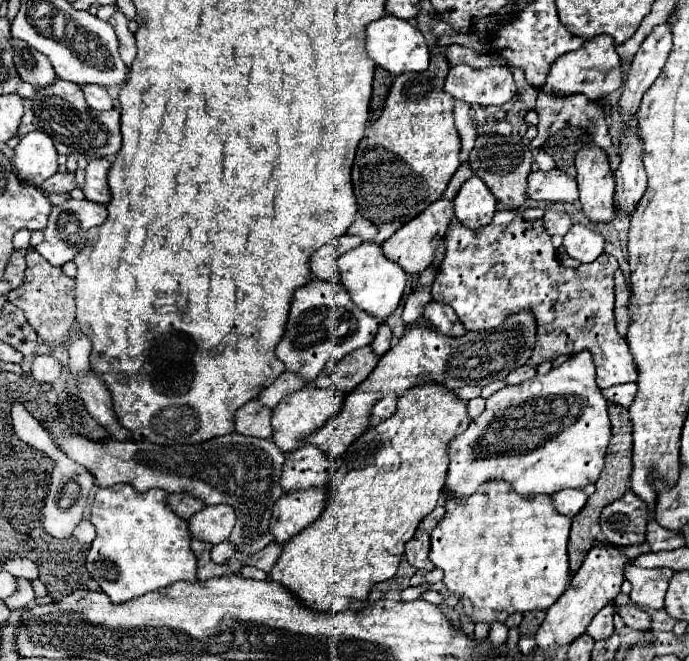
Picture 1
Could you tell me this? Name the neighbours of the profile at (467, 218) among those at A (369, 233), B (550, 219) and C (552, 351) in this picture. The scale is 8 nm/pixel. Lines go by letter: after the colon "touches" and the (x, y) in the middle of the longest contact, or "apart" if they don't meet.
A: apart
B: apart
C: touches (474, 228)

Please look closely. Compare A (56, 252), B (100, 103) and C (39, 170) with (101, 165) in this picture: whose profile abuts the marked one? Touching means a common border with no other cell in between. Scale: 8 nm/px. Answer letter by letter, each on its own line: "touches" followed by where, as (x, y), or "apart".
A: touches (95, 202)
B: apart
C: apart

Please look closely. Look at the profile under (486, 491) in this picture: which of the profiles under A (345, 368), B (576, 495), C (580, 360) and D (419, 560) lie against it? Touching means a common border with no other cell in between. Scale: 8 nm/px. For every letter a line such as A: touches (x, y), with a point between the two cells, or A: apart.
A: apart
B: touches (558, 510)
C: touches (501, 480)
D: touches (431, 533)

